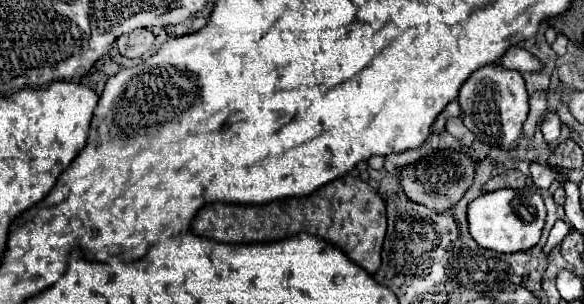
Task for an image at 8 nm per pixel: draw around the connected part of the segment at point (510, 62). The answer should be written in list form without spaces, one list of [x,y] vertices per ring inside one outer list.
[[[513,46],[509,48],[503,58],[497,62],[497,66],[505,68],[505,70],[519,70],[519,72],[525,72],[525,70],[539,70],[541,64],[535,56],[531,56],[525,48],[519,48],[519,46]]]

